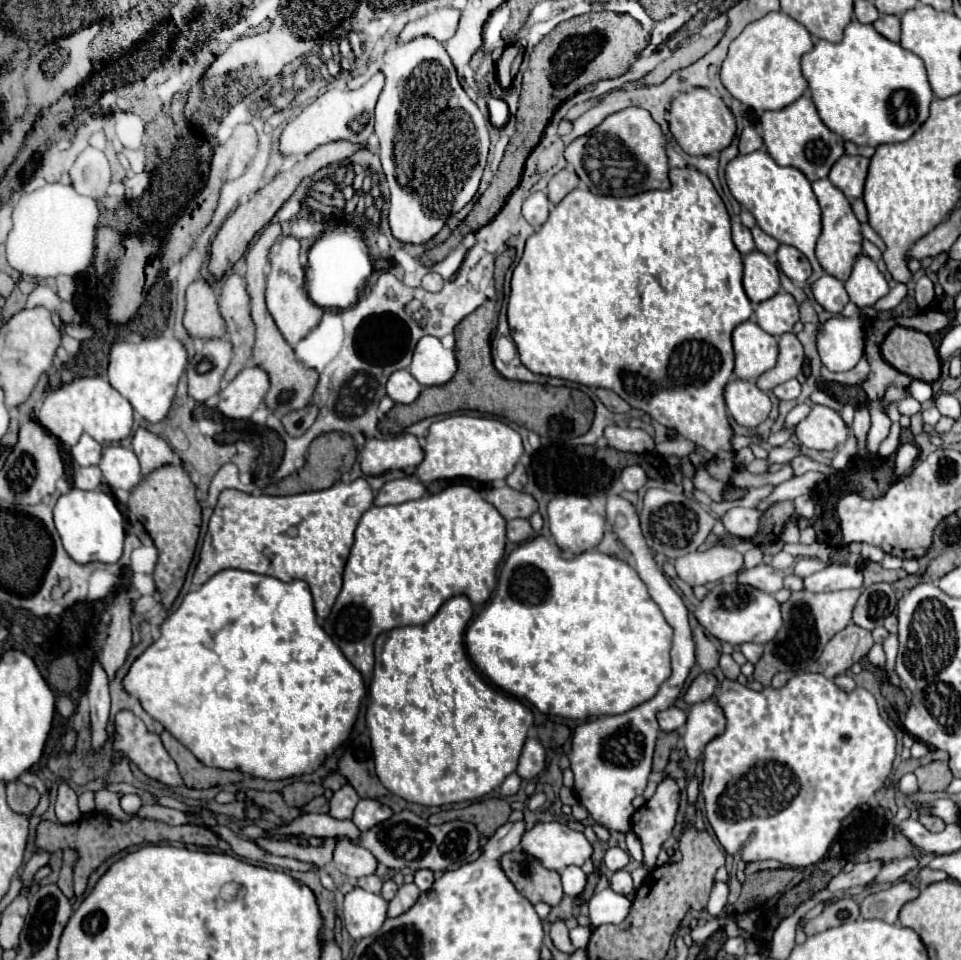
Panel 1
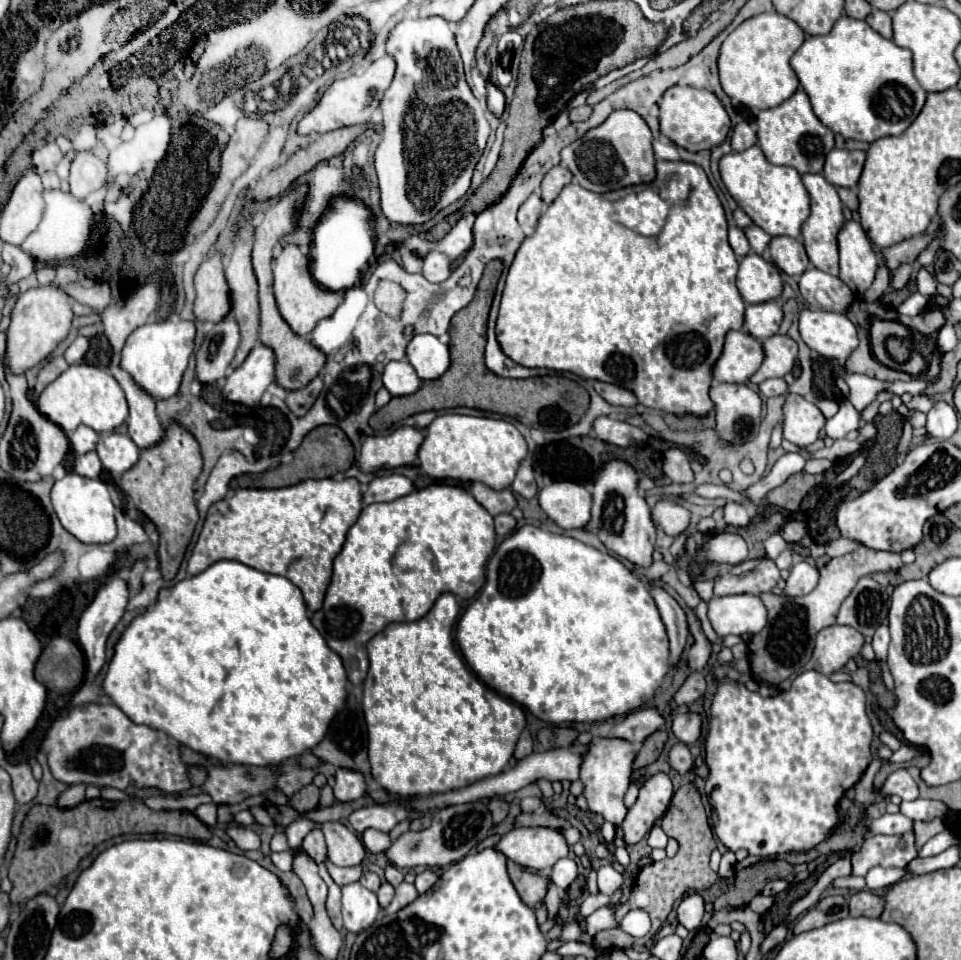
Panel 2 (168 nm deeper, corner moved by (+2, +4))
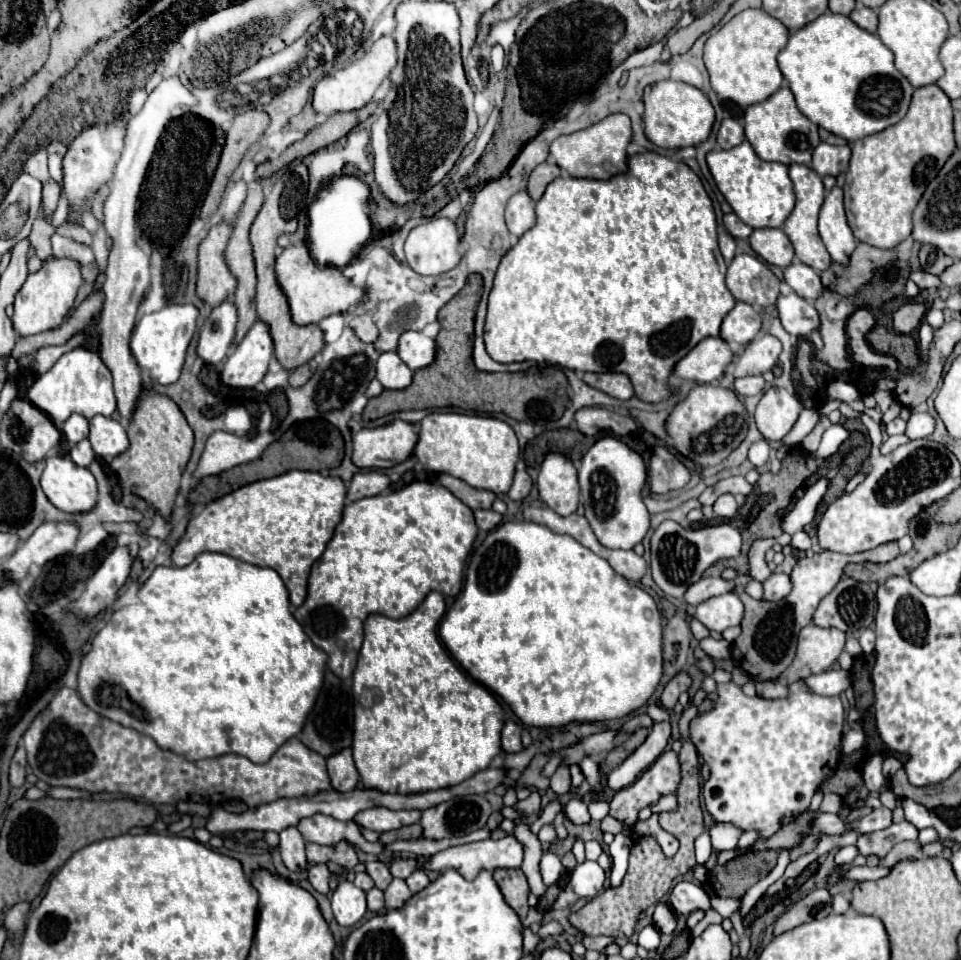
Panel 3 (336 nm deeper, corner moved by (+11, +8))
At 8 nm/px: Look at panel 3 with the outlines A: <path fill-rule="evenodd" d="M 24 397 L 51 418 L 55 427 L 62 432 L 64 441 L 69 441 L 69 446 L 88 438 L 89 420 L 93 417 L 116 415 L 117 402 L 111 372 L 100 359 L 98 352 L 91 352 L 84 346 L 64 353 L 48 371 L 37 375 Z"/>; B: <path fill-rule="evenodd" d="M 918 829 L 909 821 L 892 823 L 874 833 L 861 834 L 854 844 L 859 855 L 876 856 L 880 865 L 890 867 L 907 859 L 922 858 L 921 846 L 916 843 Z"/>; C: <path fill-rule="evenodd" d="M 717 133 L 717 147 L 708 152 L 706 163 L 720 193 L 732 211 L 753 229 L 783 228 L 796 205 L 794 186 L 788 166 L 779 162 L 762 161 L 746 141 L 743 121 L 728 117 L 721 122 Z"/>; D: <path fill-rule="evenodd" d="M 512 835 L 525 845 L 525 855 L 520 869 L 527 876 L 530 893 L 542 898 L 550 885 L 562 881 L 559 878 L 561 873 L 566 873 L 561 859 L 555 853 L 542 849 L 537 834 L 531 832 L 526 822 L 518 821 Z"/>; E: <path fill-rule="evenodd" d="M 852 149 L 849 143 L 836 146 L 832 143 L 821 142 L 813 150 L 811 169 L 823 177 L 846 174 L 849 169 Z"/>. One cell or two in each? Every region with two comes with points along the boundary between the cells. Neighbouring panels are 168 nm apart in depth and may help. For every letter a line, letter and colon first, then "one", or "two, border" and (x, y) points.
A: two, border (88, 420), (84, 416), (74, 413), (62, 424), (61, 430)
B: two, border (915, 841), (912, 839), (899, 841), (880, 860)
C: two, border (745, 140), (730, 148), (717, 147)
D: two, border (545, 849), (539, 861), (539, 872), (542, 882), (547, 887)
E: one

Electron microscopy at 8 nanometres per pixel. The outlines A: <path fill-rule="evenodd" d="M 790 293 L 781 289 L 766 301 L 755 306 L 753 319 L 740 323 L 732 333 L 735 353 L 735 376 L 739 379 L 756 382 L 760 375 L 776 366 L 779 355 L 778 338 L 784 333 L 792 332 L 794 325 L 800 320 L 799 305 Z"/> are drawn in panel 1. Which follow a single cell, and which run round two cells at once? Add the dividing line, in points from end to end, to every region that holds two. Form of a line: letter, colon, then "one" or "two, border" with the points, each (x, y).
A: two, border (752, 319), (765, 330), (777, 338)

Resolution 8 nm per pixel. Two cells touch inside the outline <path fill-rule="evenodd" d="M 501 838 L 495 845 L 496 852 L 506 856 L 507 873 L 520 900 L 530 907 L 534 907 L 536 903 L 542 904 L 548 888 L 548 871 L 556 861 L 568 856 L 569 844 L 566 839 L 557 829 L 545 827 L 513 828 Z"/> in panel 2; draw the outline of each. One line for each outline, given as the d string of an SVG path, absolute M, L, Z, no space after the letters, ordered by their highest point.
M521 827L513 828L501 837L497 845L496 852L503 853L507 860L514 861L521 867L539 872L548 872L556 861L567 857L569 844L557 830L545 827Z
M507 860L507 873L525 905L534 907L536 903L542 904L548 888L548 872L529 870Z

